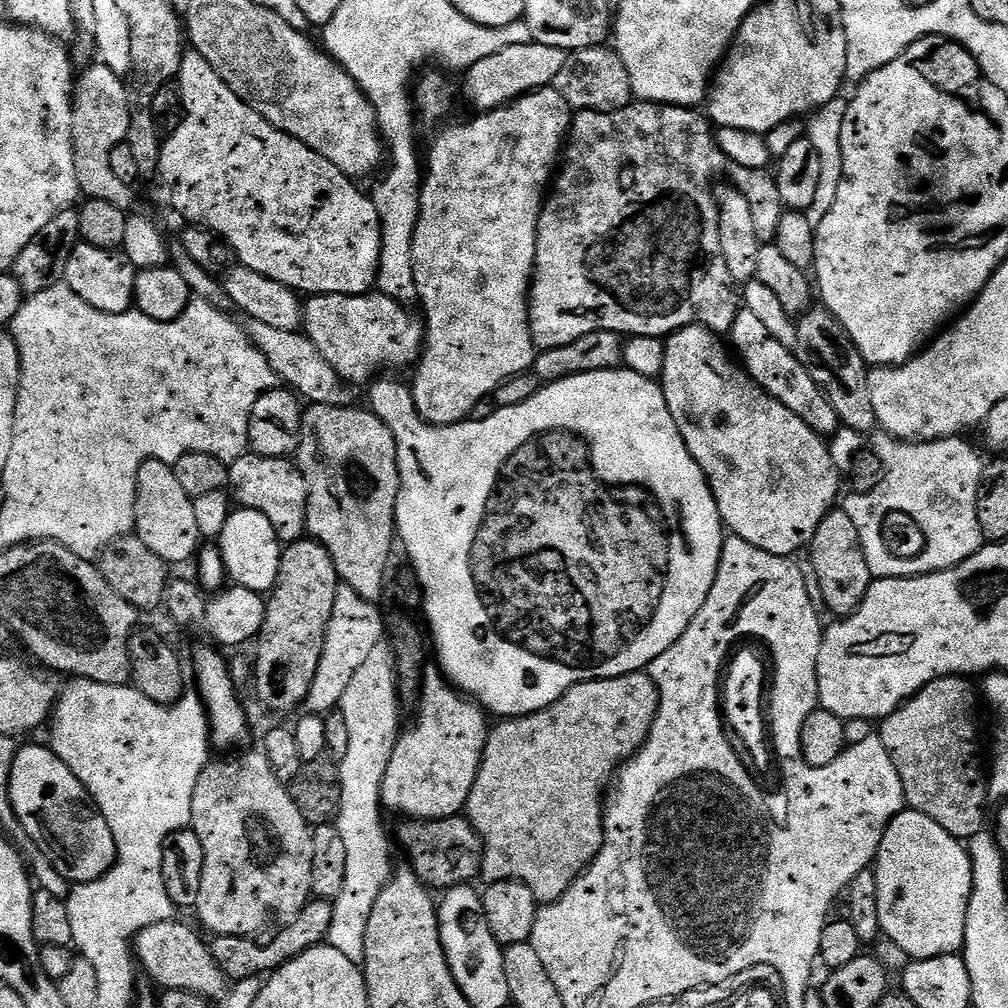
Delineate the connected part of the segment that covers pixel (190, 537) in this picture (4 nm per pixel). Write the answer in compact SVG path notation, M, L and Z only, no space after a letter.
M147 460L139 467L138 482L136 483L136 506L135 506L135 531L139 539L146 543L146 546L158 554L167 564L180 564L195 557L199 551L202 540L198 530L198 522L195 521L193 497L188 496L181 485L175 467L166 464L161 460Z

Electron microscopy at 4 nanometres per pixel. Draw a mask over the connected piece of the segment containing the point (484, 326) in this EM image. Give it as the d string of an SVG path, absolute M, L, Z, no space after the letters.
M537 88L534 92L526 92L513 100L511 104L503 104L500 108L489 108L476 114L473 120L464 120L461 124L452 124L444 128L426 148L426 171L424 185L420 187L420 217L414 230L414 282L418 282L420 295L419 307L424 307L422 319L426 325L424 351L415 365L416 381L411 381L412 397L421 420L427 424L459 424L471 417L474 406L478 402L489 399L502 382L514 378L518 374L529 371L535 365L537 346L532 340L532 327L528 321L528 302L532 273L536 266L536 239L540 229L540 213L544 207L546 193L550 181L558 168L566 137L572 126L574 110L558 94L556 89Z

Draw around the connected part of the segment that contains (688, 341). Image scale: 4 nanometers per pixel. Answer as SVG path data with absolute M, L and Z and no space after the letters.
M691 324L686 328L680 328L667 337L664 346L664 371L662 373L662 387L666 406L670 406L670 414L690 450L690 454L696 459L698 466L708 478L708 485L712 488L716 505L720 511L720 519L723 520L725 529L731 535L750 542L750 546L758 546L758 550L766 550L775 556L795 557L797 555L795 552L799 548L807 549L811 545L814 534L818 530L818 526L822 526L822 520L826 518L826 514L837 507L836 495L840 492L842 473L836 468L834 460L831 458L829 441L821 433L814 431L810 426L806 426L806 422L802 422L802 418L798 418L798 414L794 414L786 406L782 406L780 400L774 399L761 384L756 383L734 359L729 345L725 341L724 345L720 340L723 339L717 333L704 328L700 324Z

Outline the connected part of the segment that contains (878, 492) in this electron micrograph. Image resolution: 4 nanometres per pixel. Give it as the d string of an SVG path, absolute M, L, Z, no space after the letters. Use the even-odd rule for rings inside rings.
M879 435L871 437L870 448L884 463L883 482L869 492L849 495L849 500L842 504L842 511L850 514L858 529L866 566L870 566L873 577L885 580L925 576L953 568L974 555L985 543L978 526L978 494L985 461L980 461L979 454L960 436L909 442ZM888 508L908 512L912 520L920 520L928 536L884 536L880 532L880 520L884 520Z

